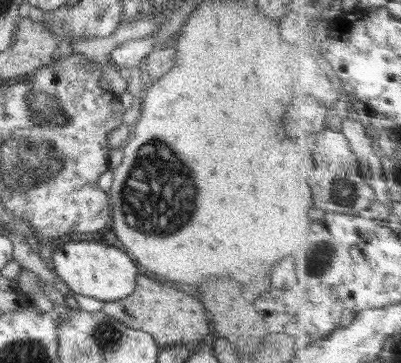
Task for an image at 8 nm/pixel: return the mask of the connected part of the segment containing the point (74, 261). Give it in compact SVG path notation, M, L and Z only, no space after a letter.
M70 241L70 243L58 245L52 257L55 274L64 280L72 294L108 302L129 297L136 288L138 267L134 259L112 245L100 245L90 241Z

